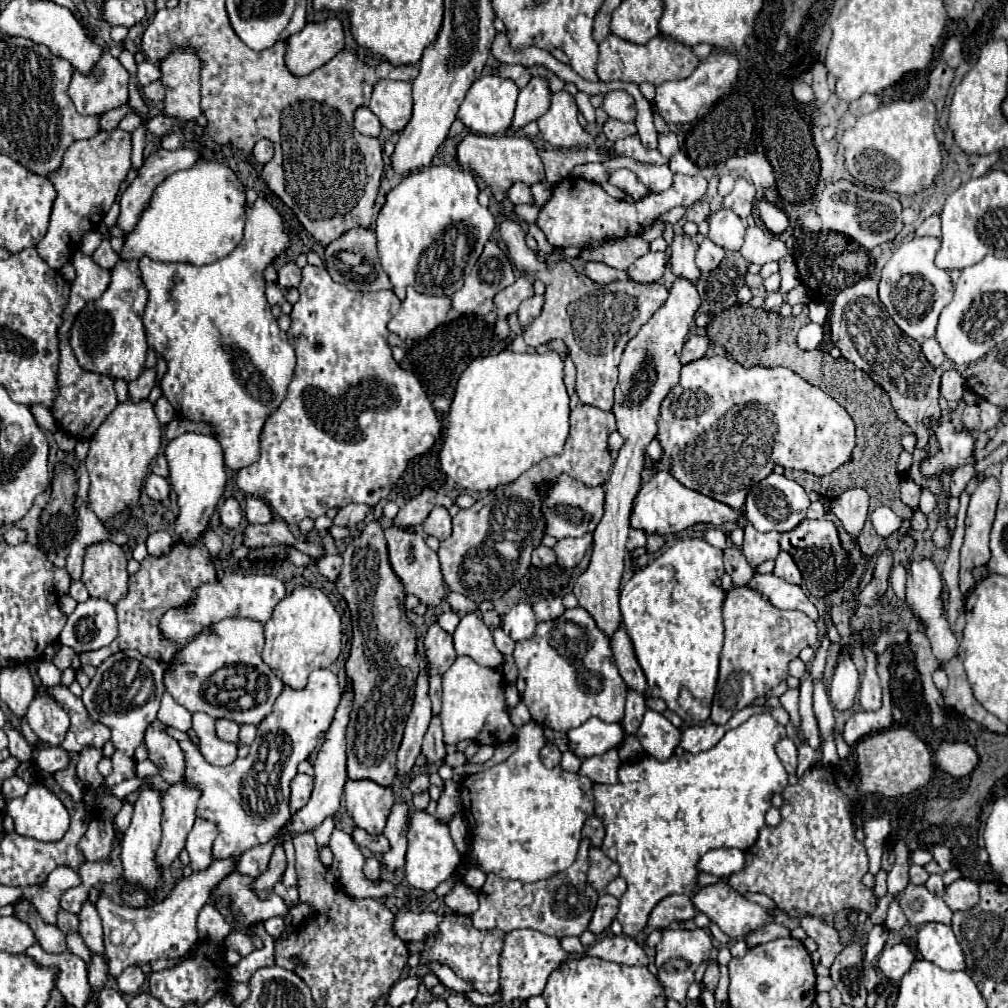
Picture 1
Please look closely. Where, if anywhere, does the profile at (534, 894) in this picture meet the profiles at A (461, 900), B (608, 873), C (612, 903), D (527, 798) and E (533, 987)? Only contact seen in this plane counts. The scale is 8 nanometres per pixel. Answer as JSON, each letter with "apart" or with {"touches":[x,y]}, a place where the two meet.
{"A":{"touches":[478,904]},"B":{"touches":[587,871]},"C":{"touches":[592,912]},"D":{"touches":[539,879]},"E":{"touches":[534,929]}}

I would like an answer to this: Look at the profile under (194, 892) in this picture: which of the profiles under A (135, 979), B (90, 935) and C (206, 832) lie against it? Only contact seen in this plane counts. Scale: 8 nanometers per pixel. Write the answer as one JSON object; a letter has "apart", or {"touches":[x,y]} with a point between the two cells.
{"A":{"touches":[126,967]},"B":{"touches":[101,926]},"C":{"touches":[205,867]}}

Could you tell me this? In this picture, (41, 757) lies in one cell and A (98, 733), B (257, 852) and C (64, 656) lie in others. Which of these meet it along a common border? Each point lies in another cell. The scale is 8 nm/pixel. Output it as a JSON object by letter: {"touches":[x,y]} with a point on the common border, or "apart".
{"A":{"touches":[63,749]},"B":"apart","C":"apart"}

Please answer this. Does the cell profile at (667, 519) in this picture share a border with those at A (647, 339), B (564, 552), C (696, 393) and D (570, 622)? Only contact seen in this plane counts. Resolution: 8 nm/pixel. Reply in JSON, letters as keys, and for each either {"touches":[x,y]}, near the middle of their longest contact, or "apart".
{"A":{"touches":[632,506]},"B":"apart","C":{"touches":[698,491]},"D":"apart"}

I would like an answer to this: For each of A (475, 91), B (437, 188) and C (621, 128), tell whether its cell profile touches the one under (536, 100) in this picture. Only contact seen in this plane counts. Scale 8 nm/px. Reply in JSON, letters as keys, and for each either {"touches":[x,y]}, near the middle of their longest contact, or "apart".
{"A":{"touches":[514,110]},"B":"apart","C":"apart"}

